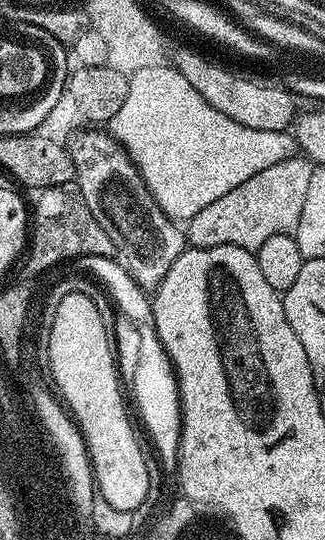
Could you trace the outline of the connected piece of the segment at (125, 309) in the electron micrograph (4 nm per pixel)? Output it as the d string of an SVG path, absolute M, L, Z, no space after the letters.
M86 256L86 261L82 259L82 267L90 267L92 277L97 282L99 280L106 287L114 287L114 301L118 304L116 306L117 312L124 314L135 324L143 323L150 327L150 339L144 341L144 359L138 359L140 360L140 365L136 365L138 371L134 371L130 380L130 385L138 385L138 389L132 393L132 397L135 400L136 409L144 409L142 413L146 413L146 416L141 419L142 425L150 425L148 429L154 431L150 437L156 437L155 441L162 449L166 465L175 472L177 470L178 449L181 446L182 438L181 401L178 395L178 382L170 357L166 351L160 351L163 345L160 343L158 332L155 329L153 302L147 292L135 283L129 270L113 258Z

